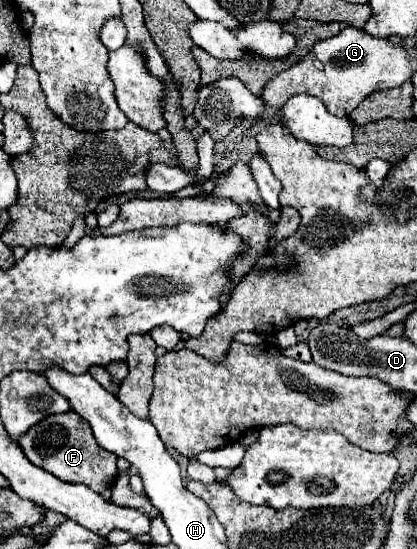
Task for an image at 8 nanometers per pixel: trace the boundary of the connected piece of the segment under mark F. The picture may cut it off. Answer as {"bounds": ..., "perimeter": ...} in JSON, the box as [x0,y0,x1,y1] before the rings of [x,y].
{"bounds":[20,409,118,493],"perimeter":[[[72,409],[60,415],[50,415],[42,419],[38,425],[34,425],[34,429],[30,429],[22,437],[20,447],[34,465],[42,467],[44,471],[56,475],[62,481],[84,483],[96,493],[104,493],[106,489],[112,489],[116,483],[114,479],[118,475],[118,467],[116,467],[118,457],[102,449],[94,441],[90,425],[82,417],[78,417],[78,413],[74,413]]]}

